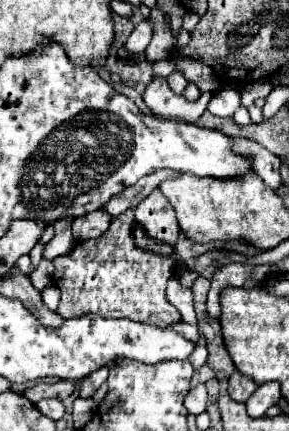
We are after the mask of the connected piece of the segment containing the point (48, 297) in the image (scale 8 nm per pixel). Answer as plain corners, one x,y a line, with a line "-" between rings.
47,285
47,287
43,289
43,303
45,303
51,311
57,309
59,297
61,297
61,293
59,293
59,289
57,289
55,285

